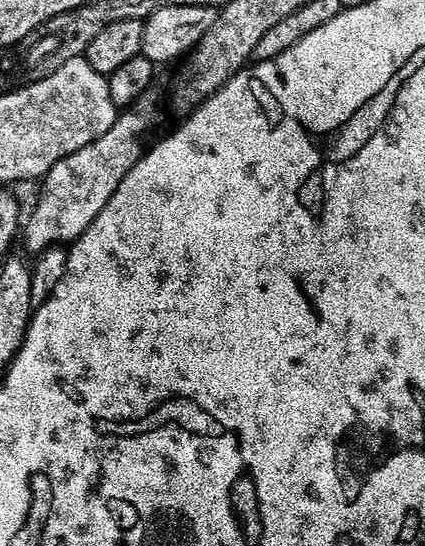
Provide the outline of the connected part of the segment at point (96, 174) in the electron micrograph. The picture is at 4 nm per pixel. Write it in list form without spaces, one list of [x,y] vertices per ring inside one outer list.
[[[142,93],[132,106],[124,112],[118,113],[115,124],[105,136],[99,136],[99,140],[87,144],[87,148],[79,148],[79,152],[59,160],[55,164],[55,168],[51,168],[51,172],[45,175],[40,183],[40,186],[42,185],[41,199],[38,200],[33,215],[30,218],[28,215],[23,226],[23,242],[25,238],[25,246],[33,253],[33,256],[39,256],[45,250],[52,250],[62,244],[76,242],[83,236],[83,232],[87,232],[87,228],[91,228],[91,224],[99,216],[99,212],[103,212],[103,208],[107,208],[111,196],[115,196],[115,192],[127,176],[127,172],[131,172],[133,165],[141,159],[143,146],[137,143],[137,138],[143,137],[161,118],[160,112],[157,111],[157,98],[149,93]]]

